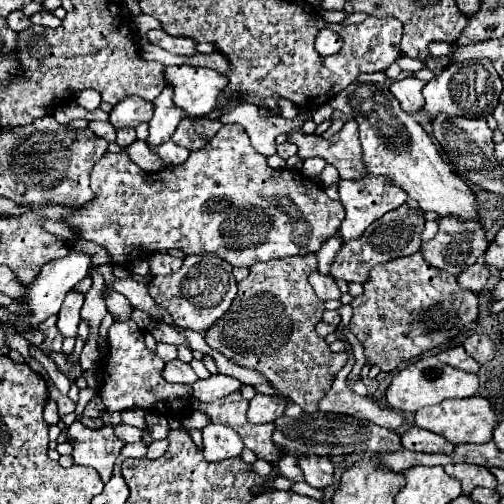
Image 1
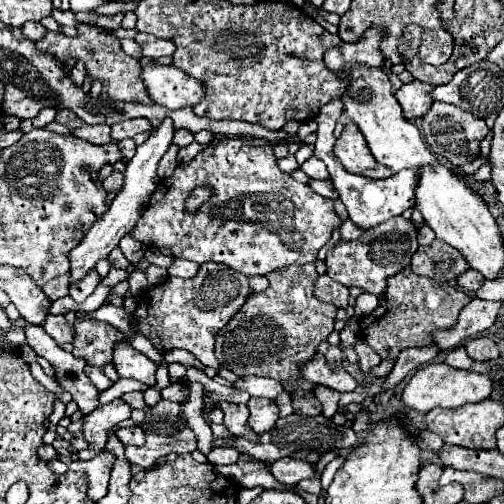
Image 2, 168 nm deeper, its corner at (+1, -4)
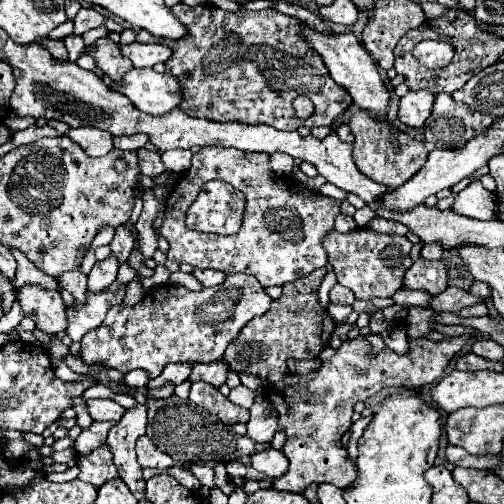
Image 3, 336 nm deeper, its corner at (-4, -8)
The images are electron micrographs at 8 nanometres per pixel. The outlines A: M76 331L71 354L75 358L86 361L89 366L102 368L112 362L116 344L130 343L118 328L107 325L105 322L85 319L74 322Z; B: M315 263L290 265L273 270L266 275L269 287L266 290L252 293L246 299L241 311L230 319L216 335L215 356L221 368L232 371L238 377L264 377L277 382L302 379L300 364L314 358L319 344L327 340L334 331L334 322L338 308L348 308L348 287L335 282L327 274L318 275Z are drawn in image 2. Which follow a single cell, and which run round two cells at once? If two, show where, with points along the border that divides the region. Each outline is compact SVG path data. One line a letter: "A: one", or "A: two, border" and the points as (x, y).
A: one
B: two, border (319, 276), (315, 281), (313, 293), (322, 301), (331, 302), (337, 308)

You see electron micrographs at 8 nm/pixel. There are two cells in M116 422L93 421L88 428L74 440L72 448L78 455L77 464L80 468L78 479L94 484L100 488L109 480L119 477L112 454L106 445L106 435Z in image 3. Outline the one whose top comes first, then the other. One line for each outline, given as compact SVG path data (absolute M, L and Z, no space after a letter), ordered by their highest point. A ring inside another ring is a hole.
M93 421L88 428L83 429L81 434L74 440L72 448L77 455L87 456L90 452L93 452L95 448L100 448L106 445L106 435L110 431L111 427L116 422L96 422Z
M107 445L95 448L87 456L78 455L76 460L76 466L80 468L78 479L94 484L97 489L105 482L119 477Z

